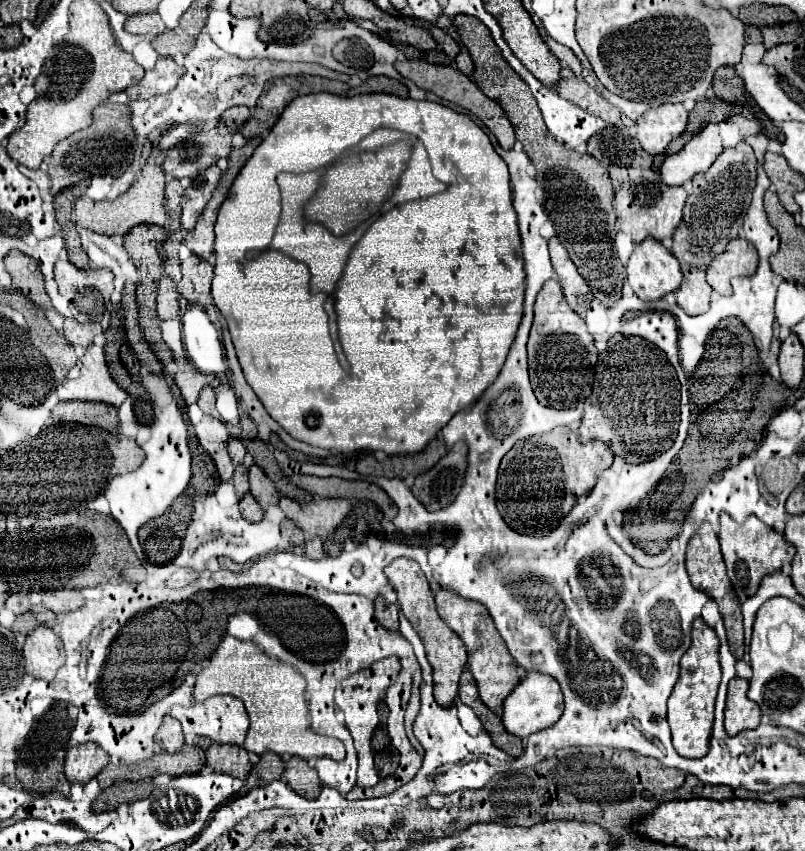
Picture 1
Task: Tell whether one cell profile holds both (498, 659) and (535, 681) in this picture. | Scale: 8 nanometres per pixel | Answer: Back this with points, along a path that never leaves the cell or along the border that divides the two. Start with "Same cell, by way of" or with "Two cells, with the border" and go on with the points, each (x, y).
Two cells, with the border (500, 714), (505, 698), (513, 691), (513, 688), (517, 687), (523, 672)

